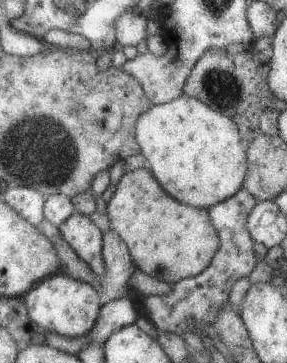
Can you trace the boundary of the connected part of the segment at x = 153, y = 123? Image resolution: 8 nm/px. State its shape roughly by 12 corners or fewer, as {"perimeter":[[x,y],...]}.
{"perimeter":[[183,95],[140,114],[144,167],[207,210],[243,188],[234,120]]}

